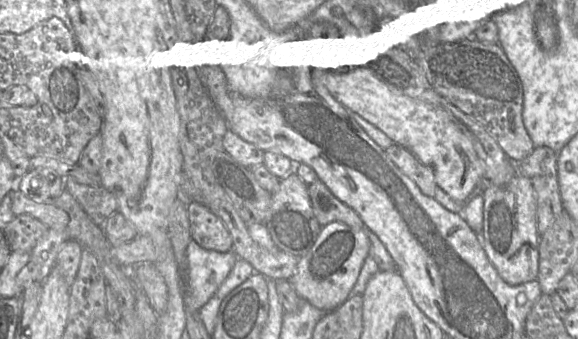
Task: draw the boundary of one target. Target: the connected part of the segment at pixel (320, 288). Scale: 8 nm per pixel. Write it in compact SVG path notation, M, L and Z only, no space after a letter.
M330 223L321 231L311 249L298 259L289 282L304 301L328 313L352 294L362 266L369 257L369 239L365 229L353 229L343 223Z

